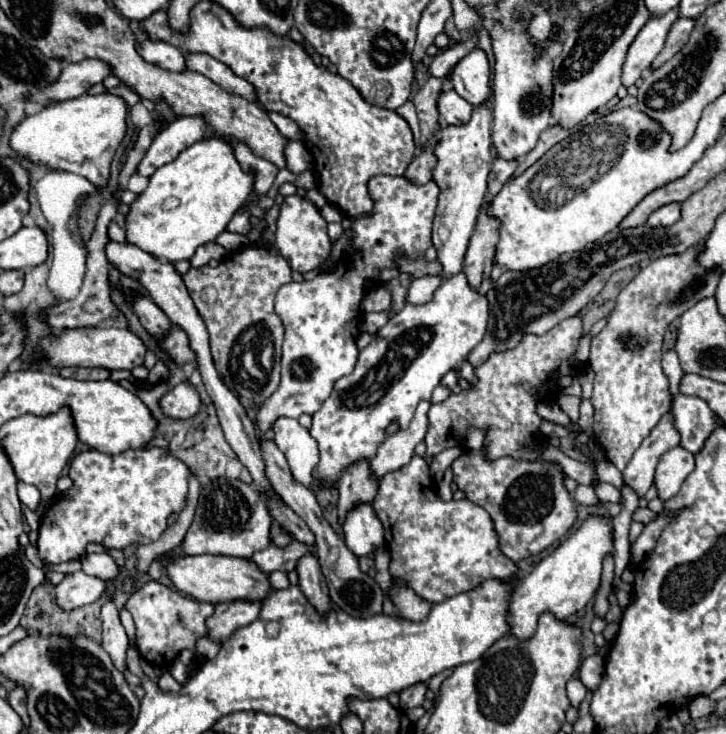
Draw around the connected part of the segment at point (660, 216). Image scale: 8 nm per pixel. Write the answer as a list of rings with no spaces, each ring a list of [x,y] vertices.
[[[675,201],[675,203],[667,203],[667,205],[659,207],[655,213],[651,213],[651,217],[647,219],[647,225],[649,227],[669,227],[669,225],[673,225],[681,217],[679,205],[681,203]]]

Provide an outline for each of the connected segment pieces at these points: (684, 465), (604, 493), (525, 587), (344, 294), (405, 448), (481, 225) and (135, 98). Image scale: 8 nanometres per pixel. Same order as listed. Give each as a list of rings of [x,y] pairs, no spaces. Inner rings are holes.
[[[673,447],[671,451],[667,451],[659,459],[659,465],[655,471],[655,485],[659,491],[659,499],[667,501],[675,493],[679,493],[683,481],[693,469],[695,469],[693,453],[687,453],[687,449],[683,447]]]
[[[599,483],[595,487],[595,495],[601,501],[611,501],[611,503],[623,503],[619,489],[615,489],[611,483]]]
[[[589,515],[575,533],[571,533],[551,555],[541,559],[535,569],[513,589],[509,609],[511,633],[519,639],[527,639],[535,633],[537,619],[541,613],[549,611],[557,619],[567,619],[569,615],[583,609],[599,587],[601,563],[607,555],[613,555],[611,517]]]
[[[375,175],[367,183],[371,199],[375,201],[371,213],[363,217],[349,217],[353,229],[353,253],[349,261],[339,263],[335,271],[323,271],[311,281],[287,283],[279,289],[275,299],[275,311],[285,325],[283,357],[281,357],[281,385],[263,403],[257,427],[267,431],[277,417],[299,417],[303,413],[313,415],[321,409],[323,401],[331,395],[335,381],[349,375],[359,357],[357,335],[361,301],[371,289],[383,269],[399,269],[391,257],[395,249],[407,249],[407,253],[425,253],[429,247],[431,225],[437,209],[439,187],[431,179],[427,185],[415,185],[405,175]]]
[[[421,401],[407,429],[399,429],[399,425],[391,425],[391,429],[387,429],[387,437],[383,445],[379,445],[375,459],[371,459],[371,469],[377,479],[409,463],[409,459],[413,457],[415,445],[425,439],[425,433],[429,427],[429,421],[427,421],[429,407],[431,407],[431,401]]]
[[[485,201],[481,207],[463,265],[463,273],[475,289],[479,287],[483,277],[491,275],[495,245],[499,241],[499,221],[495,221],[495,217],[487,217],[487,205],[489,201]]]
[[[119,85],[119,87],[115,87],[115,89],[111,89],[113,93],[117,93],[117,95],[121,95],[125,101],[127,101],[127,105],[129,107],[133,107],[133,105],[137,105],[139,101],[141,101],[141,97],[133,91],[133,89],[127,89],[127,87],[123,87],[123,85]]]

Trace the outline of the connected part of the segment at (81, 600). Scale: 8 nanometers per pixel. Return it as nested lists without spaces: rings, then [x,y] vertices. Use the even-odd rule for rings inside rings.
[[[119,567],[119,573],[115,577],[115,581],[99,581],[99,577],[89,577],[83,571],[77,571],[73,575],[67,575],[57,587],[55,587],[55,595],[57,595],[57,603],[63,609],[77,609],[89,603],[95,603],[105,591],[107,585],[111,583],[119,583],[129,575],[129,571],[125,567]]]

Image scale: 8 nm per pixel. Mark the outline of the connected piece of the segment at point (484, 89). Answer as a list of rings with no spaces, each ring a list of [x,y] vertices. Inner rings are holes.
[[[473,49],[467,57],[463,57],[451,75],[453,89],[467,99],[471,105],[483,105],[489,99],[489,59],[481,49]]]

